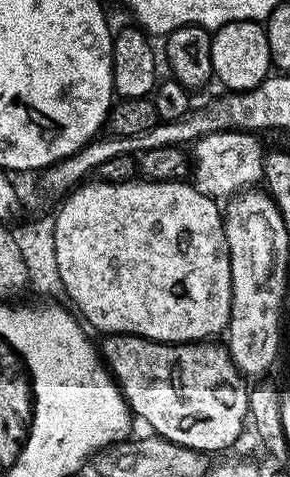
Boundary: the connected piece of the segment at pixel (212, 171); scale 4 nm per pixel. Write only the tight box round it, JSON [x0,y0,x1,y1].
[193,131,265,199]

